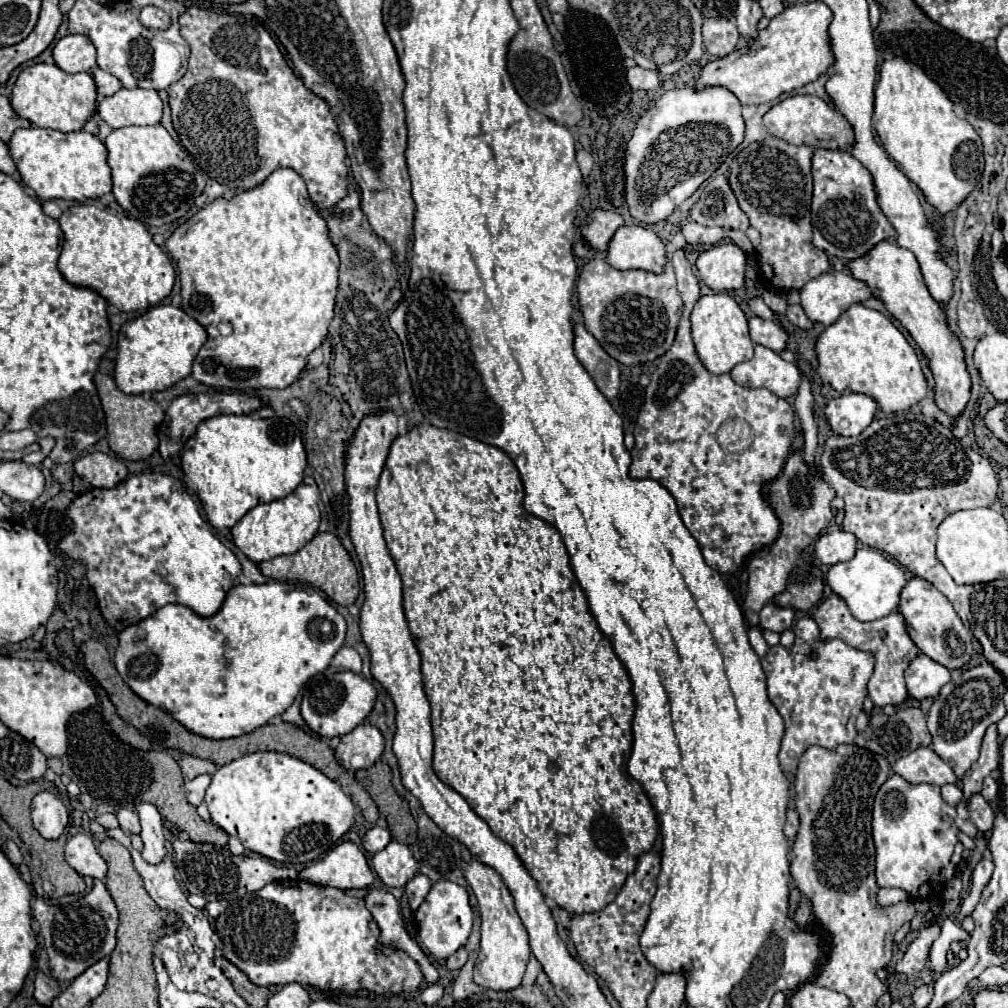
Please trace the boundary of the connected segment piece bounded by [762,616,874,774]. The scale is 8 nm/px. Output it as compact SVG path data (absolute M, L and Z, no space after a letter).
M802 616L796 626L796 642L790 648L784 646L772 646L768 654L762 658L762 668L766 674L766 684L768 684L768 698L780 712L786 724L786 734L782 738L782 748L780 748L780 766L786 774L796 772L798 760L802 752L812 746L820 744L822 748L836 748L840 744L852 744L856 738L856 716L862 710L862 702L866 692L868 678L872 676L872 654L870 652L860 652L842 640L820 640L820 628L810 616Z

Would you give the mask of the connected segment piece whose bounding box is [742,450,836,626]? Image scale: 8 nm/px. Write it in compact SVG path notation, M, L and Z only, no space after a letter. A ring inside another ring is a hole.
M792 450L784 462L782 472L770 484L770 504L780 520L780 534L768 550L768 556L754 556L748 564L750 580L748 592L742 604L744 618L750 626L758 626L760 608L770 602L776 594L786 588L788 574L792 572L800 552L810 546L820 532L824 532L834 518L830 502L836 498L834 488L824 480L822 468L816 464L808 464L804 460L804 450Z

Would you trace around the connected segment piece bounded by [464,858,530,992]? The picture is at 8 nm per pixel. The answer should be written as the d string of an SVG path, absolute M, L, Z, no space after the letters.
M474 858L470 864L464 864L464 876L478 898L478 910L482 918L482 938L480 938L476 966L474 966L474 982L494 992L514 990L522 984L522 978L530 960L528 934L514 910L514 900L508 888L502 884L500 876L490 866L484 866L476 862Z

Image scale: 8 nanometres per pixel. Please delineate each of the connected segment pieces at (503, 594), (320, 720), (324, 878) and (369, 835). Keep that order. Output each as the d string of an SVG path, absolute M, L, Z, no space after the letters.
M430 424L416 426L392 442L376 488L384 538L402 576L404 612L410 620L410 634L422 658L424 692L432 706L433 770L444 784L452 786L470 804L498 838L516 850L526 870L538 882L542 894L574 916L598 912L618 896L626 878L636 870L638 858L654 848L658 822L646 792L626 772L626 762L632 754L632 718L636 710L630 676L588 610L588 598L572 572L570 556L560 534L554 526L528 514L522 506L522 498L524 486L520 474L500 448Z
M336 672L336 674L318 674L314 676L302 696L302 718L306 724L324 738L344 736L352 732L358 724L368 718L376 702L376 688L364 676L354 672Z
M342 842L324 860L318 860L298 874L302 880L332 888L368 888L374 882L366 856L354 842Z
M374 826L374 828L370 828L370 830L364 834L364 838L362 838L362 846L366 848L366 852L376 854L376 852L384 850L384 848L388 846L390 840L392 840L392 836L390 836L388 828Z

